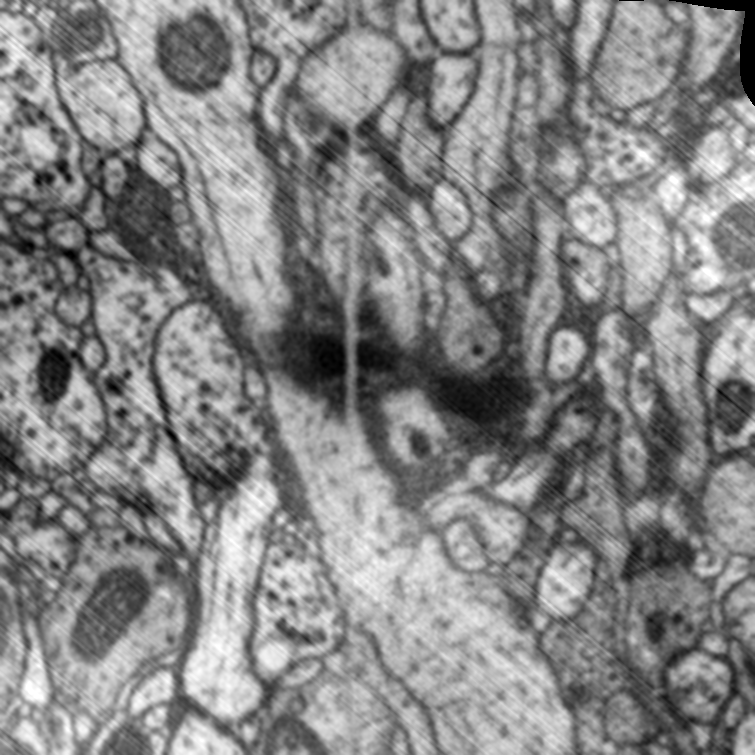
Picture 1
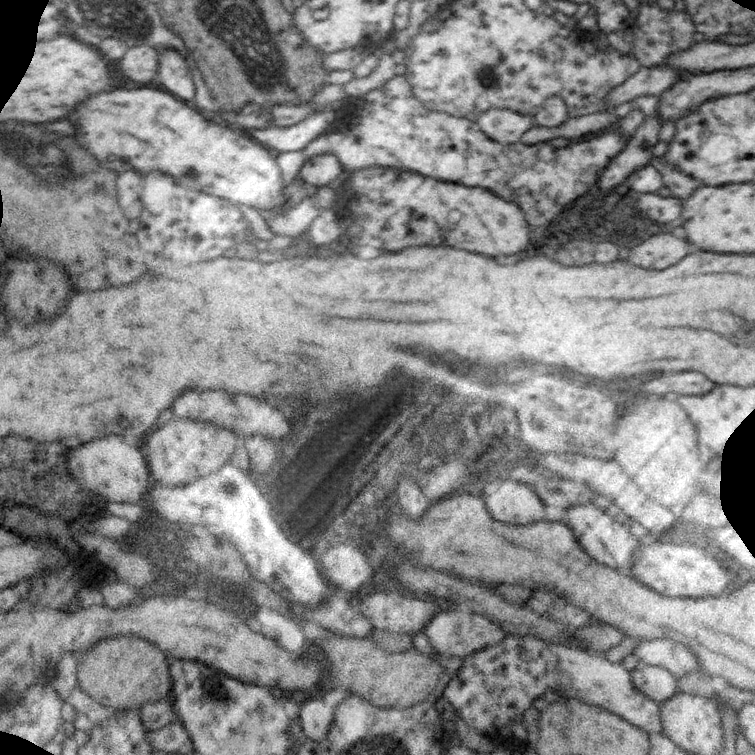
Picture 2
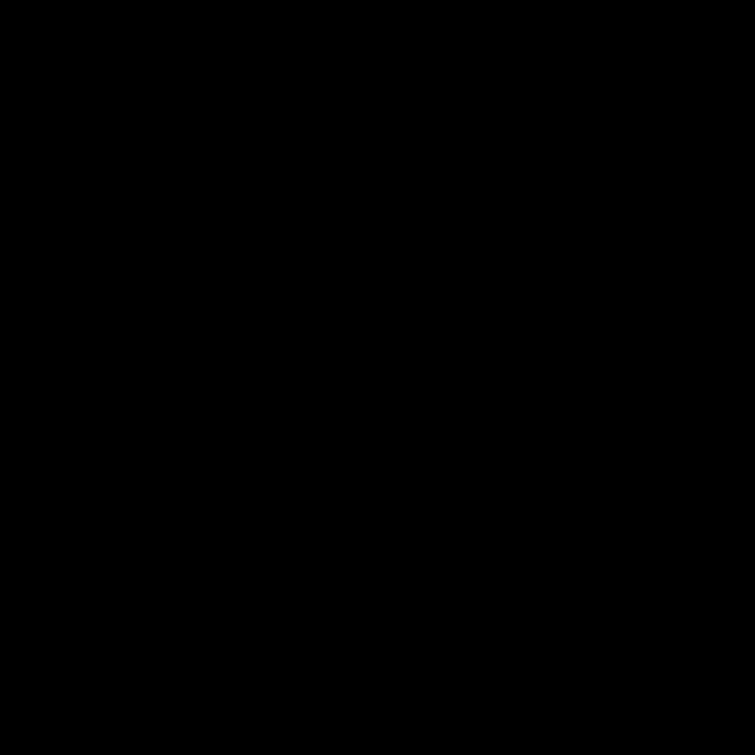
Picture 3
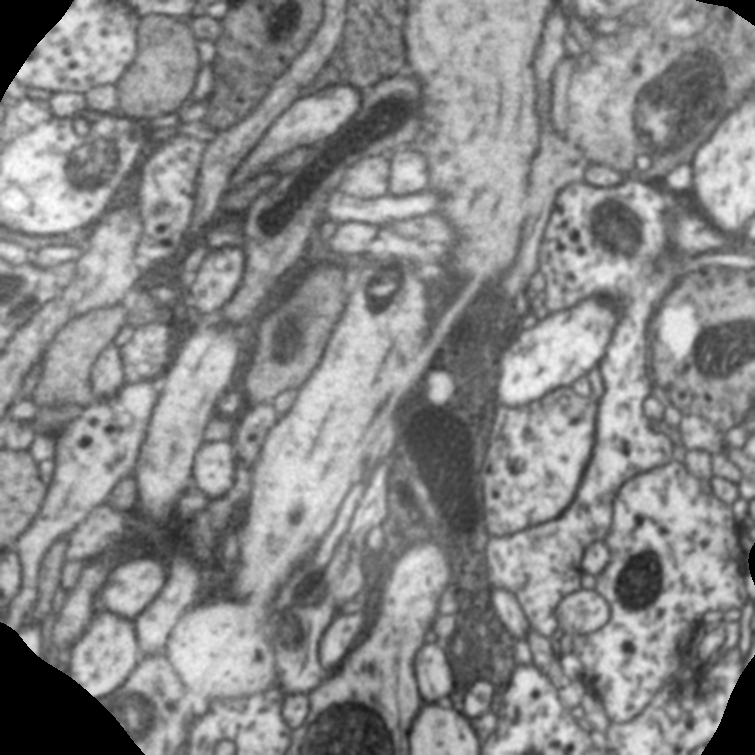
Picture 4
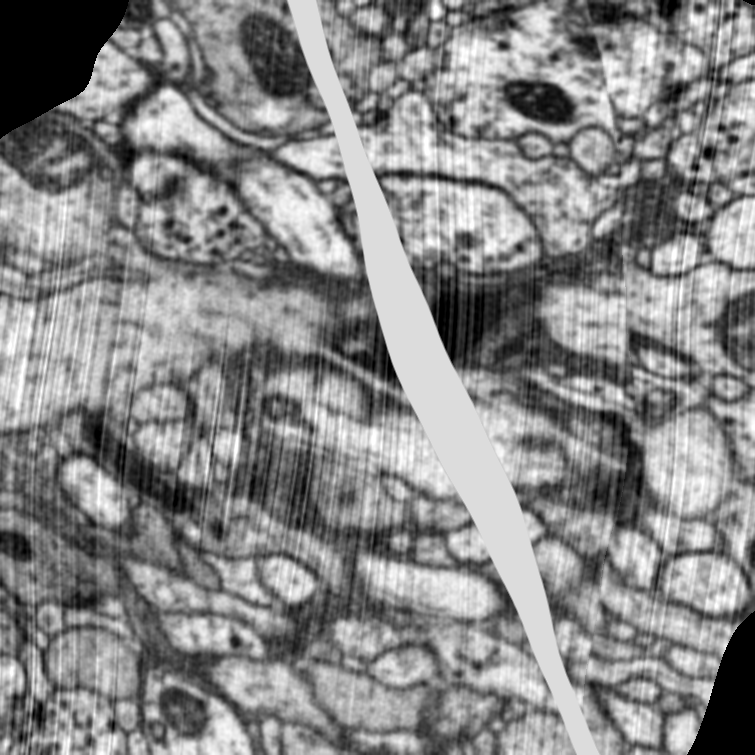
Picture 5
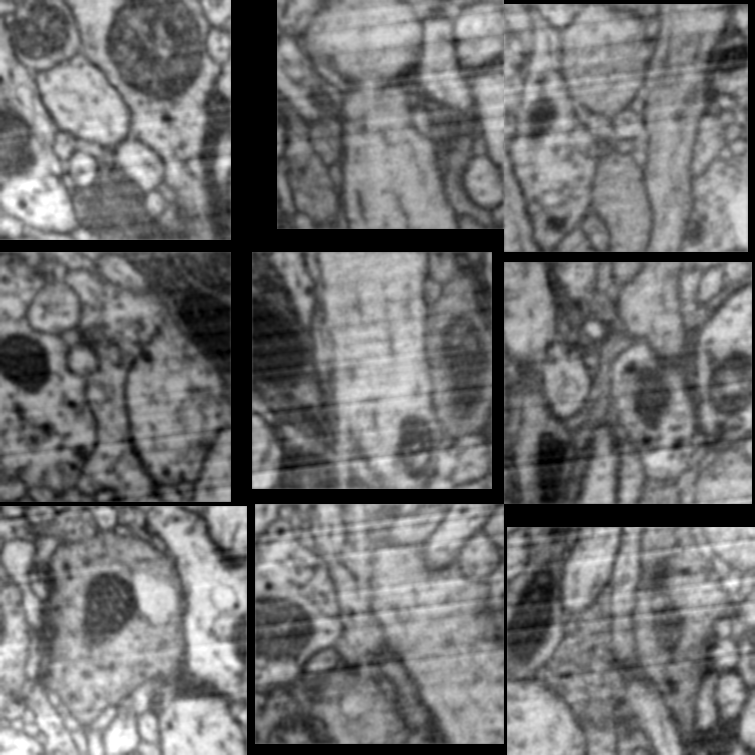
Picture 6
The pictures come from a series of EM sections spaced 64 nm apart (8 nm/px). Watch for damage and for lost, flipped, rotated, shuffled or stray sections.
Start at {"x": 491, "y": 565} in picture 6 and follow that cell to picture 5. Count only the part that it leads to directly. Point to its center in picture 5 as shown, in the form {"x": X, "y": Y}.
{"x": 166, "y": 405}

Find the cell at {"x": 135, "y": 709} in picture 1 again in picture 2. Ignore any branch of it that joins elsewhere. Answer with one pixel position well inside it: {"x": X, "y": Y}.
{"x": 173, "y": 76}

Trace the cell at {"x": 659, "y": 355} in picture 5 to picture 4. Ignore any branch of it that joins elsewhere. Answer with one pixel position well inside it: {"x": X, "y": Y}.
{"x": 343, "y": 630}

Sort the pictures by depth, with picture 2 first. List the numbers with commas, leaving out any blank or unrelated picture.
2, 1, 5, 4, 6

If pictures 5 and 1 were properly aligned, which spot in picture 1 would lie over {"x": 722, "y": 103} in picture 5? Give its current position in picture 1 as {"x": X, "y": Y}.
{"x": 14, "y": 199}

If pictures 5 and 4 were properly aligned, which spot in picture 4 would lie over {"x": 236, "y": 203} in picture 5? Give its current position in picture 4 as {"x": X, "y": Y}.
{"x": 591, "y": 281}

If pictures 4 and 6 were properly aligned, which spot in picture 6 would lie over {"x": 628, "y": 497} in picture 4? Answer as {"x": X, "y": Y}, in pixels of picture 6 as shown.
{"x": 84, "y": 428}

